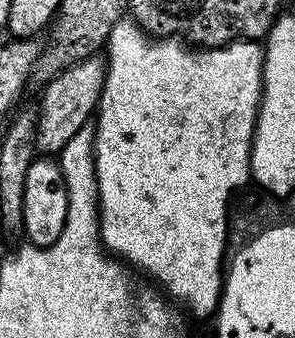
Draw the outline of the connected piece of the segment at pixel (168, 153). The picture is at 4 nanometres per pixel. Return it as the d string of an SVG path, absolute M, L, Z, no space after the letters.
M123 16L115 27L112 28L111 34L107 37L104 54L106 59L106 79L104 80L104 88L102 89L102 98L98 102L96 111L96 123L93 127L94 131L94 175L98 181L98 232L102 240L103 247L111 255L117 256L123 263L129 264L135 271L143 270L146 274L154 274L154 278L167 290L165 293L171 299L179 298L182 302L187 302L196 313L200 316L210 316L210 306L214 306L214 294L218 294L218 250L222 250L222 202L226 202L226 190L230 190L230 186L235 186L239 191L246 186L242 178L246 178L246 142L254 139L254 125L258 119L258 103L262 100L262 55L263 47L254 40L239 40L230 43L228 46L220 46L217 48L202 48L198 54L190 54L191 47L183 44L181 41L172 38L160 38L155 40L146 31L142 30L137 23L129 17Z

